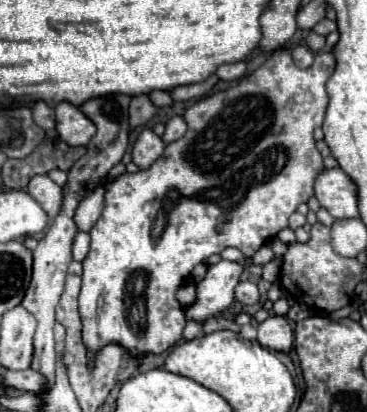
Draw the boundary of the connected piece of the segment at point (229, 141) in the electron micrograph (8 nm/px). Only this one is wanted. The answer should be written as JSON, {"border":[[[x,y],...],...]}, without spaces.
{"border":[[[279,48],[275,50],[269,60],[259,66],[253,74],[249,74],[247,78],[243,78],[237,86],[225,90],[225,92],[215,92],[213,96],[201,98],[195,104],[191,104],[183,118],[187,122],[187,132],[183,138],[171,142],[163,156],[159,160],[153,162],[151,168],[147,170],[139,170],[135,174],[123,174],[117,180],[113,180],[111,184],[107,184],[107,194],[105,194],[105,208],[101,218],[95,222],[95,226],[91,228],[91,250],[87,254],[87,258],[83,260],[83,288],[79,294],[79,312],[81,312],[81,322],[83,322],[83,342],[89,350],[89,354],[93,356],[103,344],[109,342],[119,342],[123,344],[131,354],[135,356],[143,356],[143,354],[161,354],[165,350],[169,350],[171,346],[175,346],[181,338],[183,338],[183,328],[185,328],[185,312],[181,308],[181,304],[175,298],[177,288],[191,276],[191,270],[197,264],[207,262],[207,258],[215,252],[221,252],[227,246],[239,248],[243,252],[243,256],[251,258],[265,242],[269,242],[271,238],[277,236],[279,230],[287,228],[289,224],[289,216],[297,210],[297,206],[301,202],[307,202],[309,196],[313,196],[313,184],[317,174],[325,168],[323,166],[323,158],[315,146],[315,138],[313,138],[313,130],[315,126],[323,124],[325,118],[325,108],[327,108],[327,92],[325,92],[325,82],[327,78],[333,74],[335,70],[335,56],[333,52],[319,52],[315,54],[315,62],[311,68],[301,70],[293,64],[291,60],[291,52],[287,48]]]}

